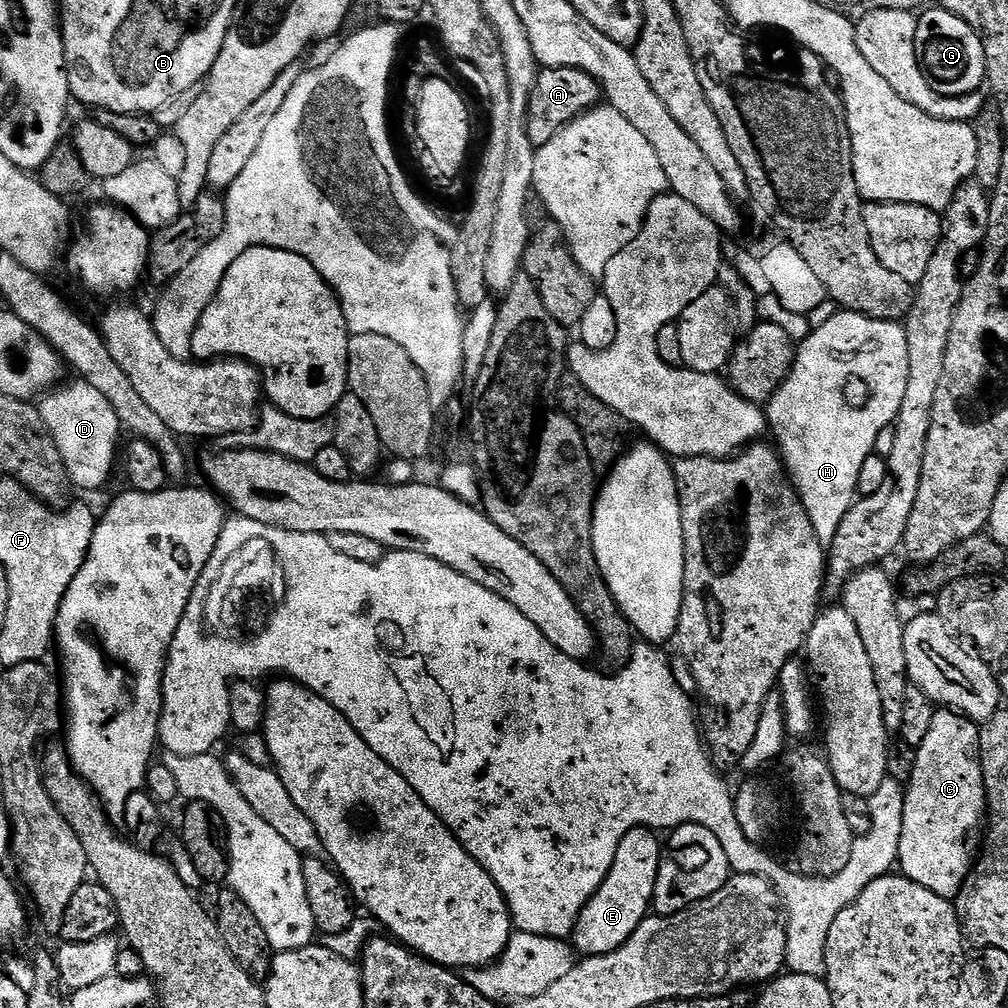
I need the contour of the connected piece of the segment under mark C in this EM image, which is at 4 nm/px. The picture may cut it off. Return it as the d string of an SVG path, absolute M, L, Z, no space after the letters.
M936 710L926 727L926 738L916 749L914 774L904 790L898 868L918 886L955 901L965 878L973 871L978 840L976 844L972 835L979 824L981 827L985 823L988 807L980 765L980 728L977 721L951 710Z

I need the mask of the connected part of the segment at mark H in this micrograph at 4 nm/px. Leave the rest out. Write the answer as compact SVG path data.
M847 310L837 311L837 316L824 320L804 341L799 341L792 357L792 369L780 384L780 389L772 395L771 400L766 404L766 415L771 439L780 453L780 459L784 461L784 470L792 487L800 495L802 506L806 514L810 514L810 526L814 526L814 534L820 543L831 545L834 534L838 534L838 526L842 526L842 518L851 510L858 499L858 470L862 470L862 462L873 455L878 434L882 430L893 427L896 422L896 415L902 406L902 398L906 398L906 382L910 378L910 354L908 353L908 334L903 323L894 320L875 320L869 316L863 316L861 312L850 312Z

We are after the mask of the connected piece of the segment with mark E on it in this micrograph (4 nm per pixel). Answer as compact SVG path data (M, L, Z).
M631 828L622 838L618 846L618 854L614 858L614 866L608 871L602 886L586 902L586 906L576 919L576 931L572 933L570 940L581 957L601 956L612 952L615 948L620 948L628 940L630 934L638 928L645 916L649 915L662 855L662 840L656 836L659 835L650 828Z

